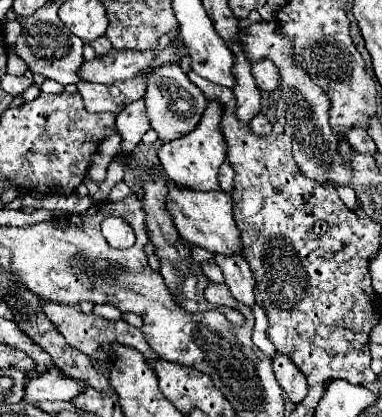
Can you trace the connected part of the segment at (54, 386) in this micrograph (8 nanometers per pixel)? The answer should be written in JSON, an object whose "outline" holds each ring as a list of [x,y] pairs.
{"outline":[[[51,369],[49,373],[41,377],[33,377],[29,385],[25,387],[25,401],[71,401],[73,397],[81,395],[89,385],[81,379],[65,377],[57,369]]]}

